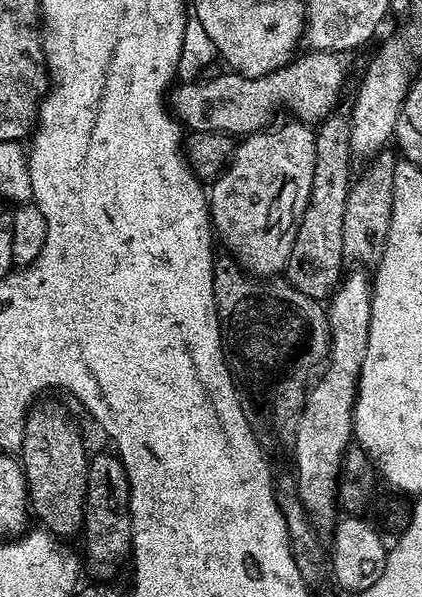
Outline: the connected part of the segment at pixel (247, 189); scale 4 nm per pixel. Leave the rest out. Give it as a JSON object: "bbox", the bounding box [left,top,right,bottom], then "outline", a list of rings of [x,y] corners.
{"bbox":[209,120,315,280],"outline":[[[298,120],[287,121],[291,122],[261,130],[257,134],[246,135],[236,145],[230,162],[223,167],[222,174],[209,186],[214,233],[223,237],[224,244],[231,249],[228,250],[230,257],[234,258],[248,275],[264,280],[282,275],[286,271],[289,252],[293,252],[293,244],[297,240],[297,232],[313,184],[315,130]]]}

